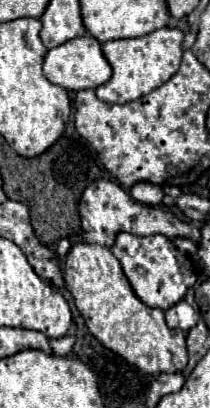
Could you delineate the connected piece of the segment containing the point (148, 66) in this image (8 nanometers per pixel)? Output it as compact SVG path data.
M160 28L140 38L104 42L102 52L110 62L114 74L108 84L96 88L96 96L104 102L124 104L150 94L152 90L168 82L178 72L178 66L182 60L182 40L184 40L184 34L178 28Z

